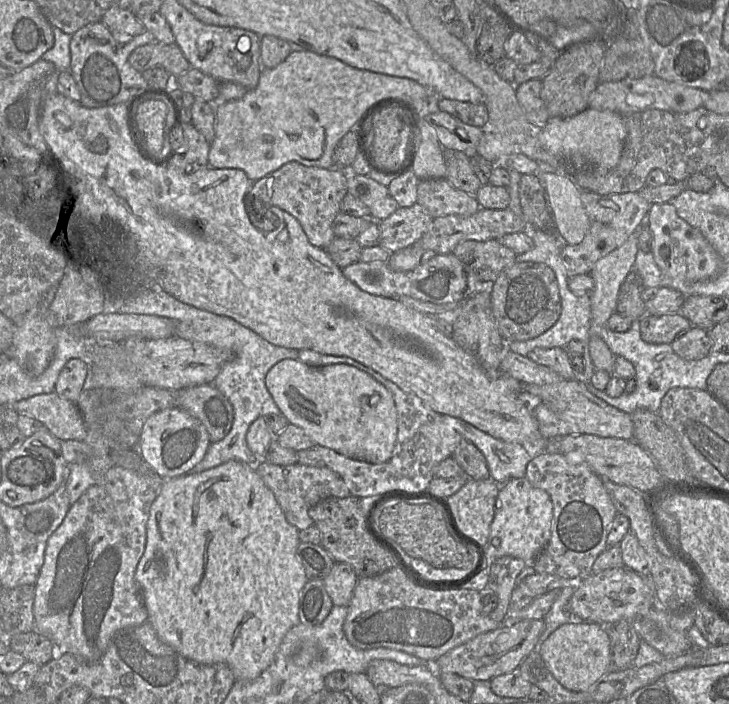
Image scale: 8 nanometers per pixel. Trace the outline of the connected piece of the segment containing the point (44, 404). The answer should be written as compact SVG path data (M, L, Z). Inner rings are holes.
M56 392L38 394L10 405L18 414L29 415L40 421L59 440L84 441L87 428L77 404L61 398Z

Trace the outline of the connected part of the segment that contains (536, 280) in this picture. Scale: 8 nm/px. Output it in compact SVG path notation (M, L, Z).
M515 262L488 285L490 309L504 341L526 341L550 329L561 311L559 288L553 270L543 263Z

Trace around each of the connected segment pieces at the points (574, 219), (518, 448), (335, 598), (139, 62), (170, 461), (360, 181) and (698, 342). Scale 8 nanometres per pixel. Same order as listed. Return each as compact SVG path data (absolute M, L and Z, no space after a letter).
M542 174L545 201L551 209L555 227L565 245L582 242L590 220L581 200L581 191L568 174Z
M449 415L443 418L446 424L481 451L492 480L504 484L510 479L526 476L527 464L533 455L524 446L494 438L458 418Z
M334 563L330 573L323 579L333 605L349 606L358 579L358 575L349 564Z
M156 39L152 43L137 47L129 55L128 61L141 73L150 68L162 67L172 77L177 77L191 68L190 63L175 42L165 44Z
M176 406L155 412L147 418L140 433L138 451L160 477L170 479L189 473L204 458L210 444L205 426Z
M348 173L347 188L349 194L369 208L370 219L372 220L384 220L398 208L397 202L391 196L388 187L367 175Z
M693 325L671 345L674 352L685 360L699 360L712 353L712 341L708 330Z

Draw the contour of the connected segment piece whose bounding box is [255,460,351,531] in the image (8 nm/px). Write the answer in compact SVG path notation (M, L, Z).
M259 460L255 470L274 493L287 521L299 531L314 524L313 519L308 514L312 506L328 497L344 498L351 495L340 475L325 465L314 467L295 463L281 466L269 463L266 460Z

